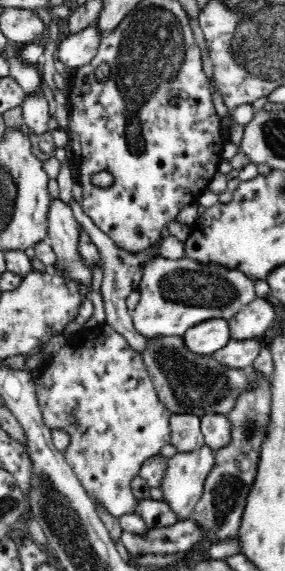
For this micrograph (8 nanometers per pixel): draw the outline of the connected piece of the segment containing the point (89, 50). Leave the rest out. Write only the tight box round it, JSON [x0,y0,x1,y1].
[55,25,101,69]

